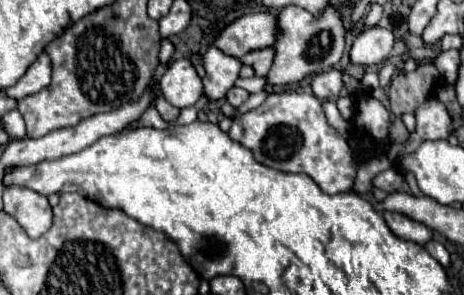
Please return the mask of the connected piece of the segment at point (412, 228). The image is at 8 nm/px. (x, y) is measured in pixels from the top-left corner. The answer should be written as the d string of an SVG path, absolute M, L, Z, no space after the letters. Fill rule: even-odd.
M383 212L383 218L387 222L387 226L391 228L391 232L403 240L411 240L415 244L427 244L429 240L433 240L433 232L421 224L415 222L403 214L397 212Z

